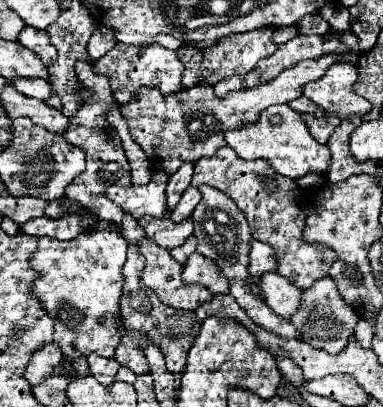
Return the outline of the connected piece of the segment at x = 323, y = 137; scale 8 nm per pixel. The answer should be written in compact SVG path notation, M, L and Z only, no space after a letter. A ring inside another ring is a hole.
M302 115L302 119L306 121L312 137L318 141L318 143L326 143L332 135L332 131L340 125L340 119L338 117L326 117L326 119L316 119L312 115Z

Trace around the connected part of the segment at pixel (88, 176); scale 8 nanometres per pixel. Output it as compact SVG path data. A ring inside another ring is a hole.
M76 61L76 75L84 87L90 87L94 91L94 97L90 101L82 103L80 111L74 117L70 117L70 127L64 133L66 141L70 141L72 145L80 147L86 153L86 169L66 187L66 197L70 201L80 203L84 211L92 211L94 217L120 225L124 211L106 197L106 189L108 189L108 185L130 187L132 181L130 181L130 165L122 151L120 137L116 131L112 131L112 127L104 119L104 115L116 101L112 97L108 77L94 73L90 61Z

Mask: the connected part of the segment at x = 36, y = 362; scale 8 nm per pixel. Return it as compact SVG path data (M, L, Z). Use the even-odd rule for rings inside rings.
M54 341L36 349L36 353L32 353L32 357L30 357L30 363L26 365L26 379L28 379L30 387L42 383L46 379L46 375L52 375L54 367L60 361L62 361L62 353Z

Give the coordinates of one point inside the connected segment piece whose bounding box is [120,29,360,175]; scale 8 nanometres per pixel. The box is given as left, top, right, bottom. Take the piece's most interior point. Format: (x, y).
(170, 131)

